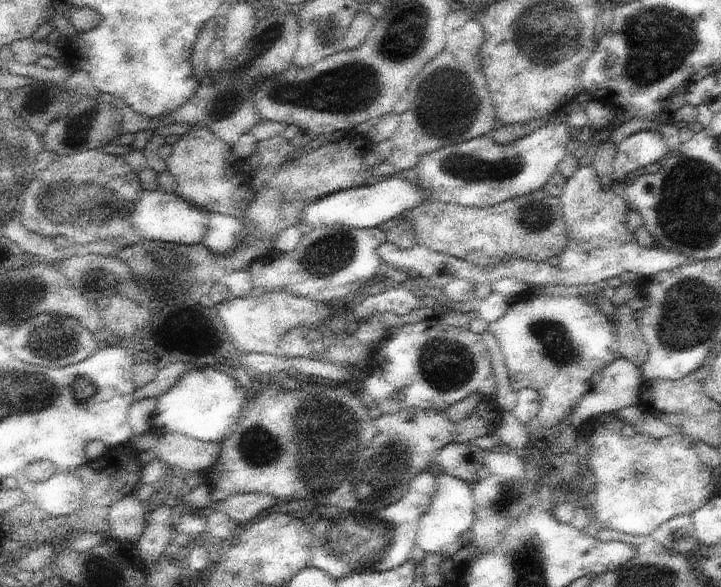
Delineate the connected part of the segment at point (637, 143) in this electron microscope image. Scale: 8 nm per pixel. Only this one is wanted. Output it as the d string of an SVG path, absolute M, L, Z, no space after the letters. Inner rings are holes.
M643 130L625 138L617 145L613 179L627 184L639 172L655 169L670 151L666 139L656 130Z

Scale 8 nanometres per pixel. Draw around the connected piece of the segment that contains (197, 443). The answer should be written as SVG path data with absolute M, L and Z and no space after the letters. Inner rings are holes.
M168 432L166 436L156 437L154 453L170 468L176 467L189 473L208 472L220 456L221 443Z

